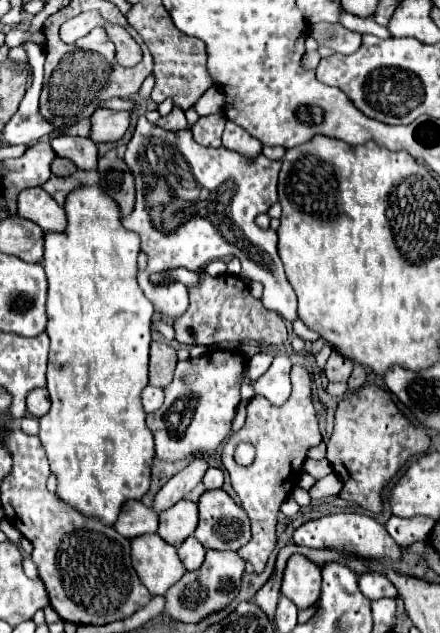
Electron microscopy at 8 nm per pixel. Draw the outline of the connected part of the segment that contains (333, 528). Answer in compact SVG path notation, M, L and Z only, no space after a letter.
M339 512L339 514L329 514L311 522L301 524L293 532L293 542L299 546L307 548L331 548L331 550L347 550L357 556L365 558L391 558L399 560L401 558L401 546L389 538L387 530L371 516L367 514L357 514L357 512Z

